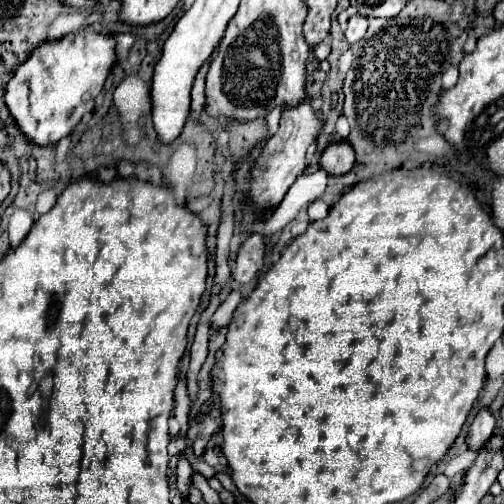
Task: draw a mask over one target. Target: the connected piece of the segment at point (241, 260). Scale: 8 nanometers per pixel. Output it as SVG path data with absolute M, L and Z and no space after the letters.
M254 233L238 249L238 257L236 257L236 267L232 271L232 279L236 279L242 285L254 281L258 277L262 265L264 265L264 257L266 257L264 239L262 239L262 235Z

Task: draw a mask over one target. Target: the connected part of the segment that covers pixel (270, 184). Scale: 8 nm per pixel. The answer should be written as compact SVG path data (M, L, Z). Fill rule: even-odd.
M310 97L298 101L296 105L284 107L278 133L272 139L268 139L268 143L262 147L260 155L256 157L256 161L252 165L254 183L250 187L248 199L254 201L260 209L268 209L268 207L280 205L280 201L284 199L284 195L290 189L290 185L306 169L308 149L316 143L322 127L324 127L324 121L320 117L320 111L316 111L312 107L312 99Z

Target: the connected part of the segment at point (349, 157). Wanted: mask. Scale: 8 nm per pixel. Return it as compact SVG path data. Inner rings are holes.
M344 139L330 143L320 157L320 167L330 175L342 175L354 165L354 147Z

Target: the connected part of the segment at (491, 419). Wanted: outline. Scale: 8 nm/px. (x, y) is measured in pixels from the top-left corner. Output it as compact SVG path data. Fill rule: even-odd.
M482 409L476 415L474 423L470 425L470 431L468 431L468 437L466 437L468 449L478 453L480 447L484 447L484 443L490 441L494 429L496 429L496 417L490 413L490 409Z

